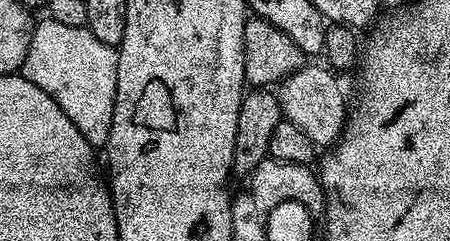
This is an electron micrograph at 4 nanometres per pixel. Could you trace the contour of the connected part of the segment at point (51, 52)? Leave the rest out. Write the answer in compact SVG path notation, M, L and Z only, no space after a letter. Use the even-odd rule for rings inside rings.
M43 20L35 22L22 76L50 95L92 146L103 146L114 119L118 52L113 46L94 39L87 27L66 27L66 23Z

